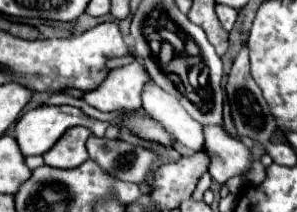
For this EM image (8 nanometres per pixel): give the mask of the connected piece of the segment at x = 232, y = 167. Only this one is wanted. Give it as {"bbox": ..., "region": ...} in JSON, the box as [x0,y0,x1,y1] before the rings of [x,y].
{"bbox":[204,127,252,183],"region":[[[204,127],[206,153],[210,155],[210,175],[218,183],[226,183],[230,177],[240,177],[252,167],[252,151],[238,139],[230,137],[222,127]]]}

